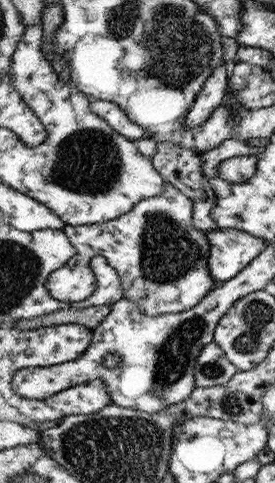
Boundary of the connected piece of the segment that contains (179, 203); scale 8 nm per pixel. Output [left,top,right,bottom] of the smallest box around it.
[48,182,224,316]

